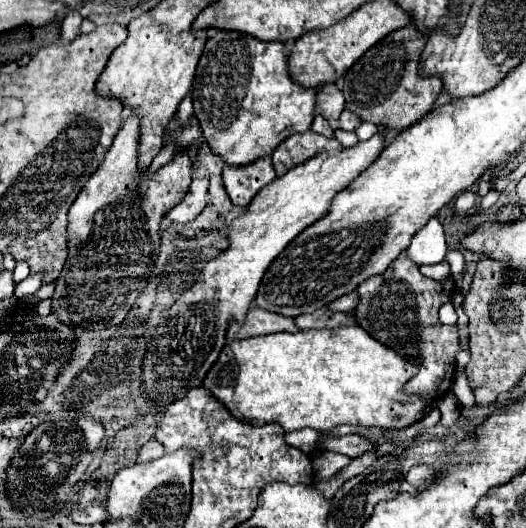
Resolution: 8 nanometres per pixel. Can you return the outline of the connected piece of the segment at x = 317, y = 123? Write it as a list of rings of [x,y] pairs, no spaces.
[[[317,114],[317,116],[315,116],[311,130],[313,130],[313,132],[317,132],[317,134],[323,134],[323,136],[327,136],[327,138],[331,138],[331,136],[333,136],[333,128],[329,126],[329,122],[327,122],[321,114]]]

